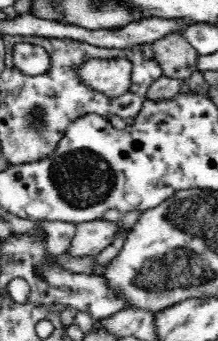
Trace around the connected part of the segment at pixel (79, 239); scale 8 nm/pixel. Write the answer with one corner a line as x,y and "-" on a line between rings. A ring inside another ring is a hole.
95,219
89,222
77,223
74,229
74,237
69,244
67,255
72,260
86,257
95,258
119,234
119,220
109,222
104,219

